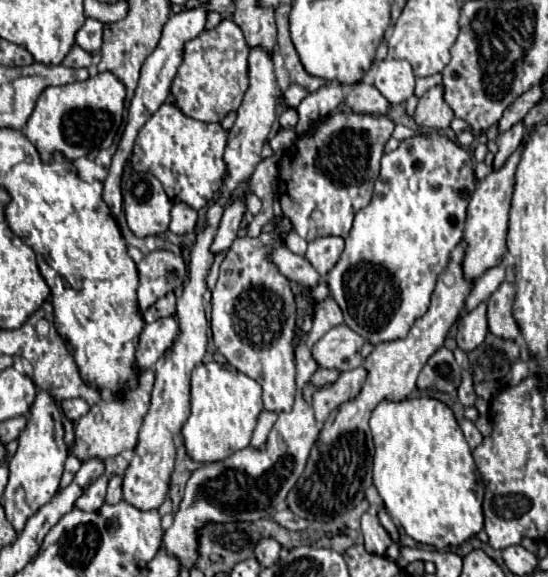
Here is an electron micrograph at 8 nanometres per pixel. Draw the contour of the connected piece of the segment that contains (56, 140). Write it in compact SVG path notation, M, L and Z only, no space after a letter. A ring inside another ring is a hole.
M111 71L61 87L47 87L25 125L25 135L41 151L43 161L51 161L53 151L61 151L75 161L95 149L107 149L123 125L125 95L125 85Z

